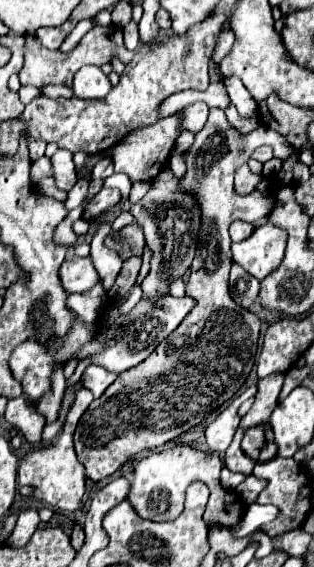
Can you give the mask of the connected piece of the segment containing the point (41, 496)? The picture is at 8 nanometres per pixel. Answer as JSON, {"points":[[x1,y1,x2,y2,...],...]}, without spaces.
{"points":[[79,390,75,396,75,402,65,418,63,424,63,432,59,432,55,436,55,440,45,446,45,448,35,448,27,454,23,454,23,458,19,460,19,468,17,468,17,484,19,486,31,486,33,494,31,498,47,502,59,510,75,511,83,510,83,494,85,494,85,468,81,466,81,462,75,456,75,448,73,448,73,432,75,426,81,418,81,414,87,410,87,406,93,402,91,394,87,394,87,390]]}

